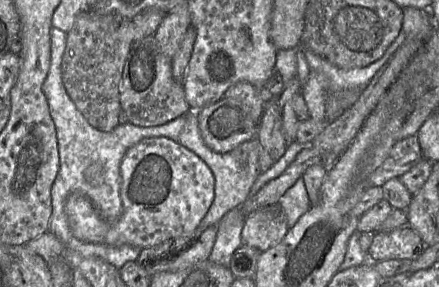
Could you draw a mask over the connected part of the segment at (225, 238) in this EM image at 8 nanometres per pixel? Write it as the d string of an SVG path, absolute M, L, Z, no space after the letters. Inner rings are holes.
M237 207L229 211L217 224L217 237L209 255L214 263L228 266L234 252L242 246L242 230L246 220L246 210Z

